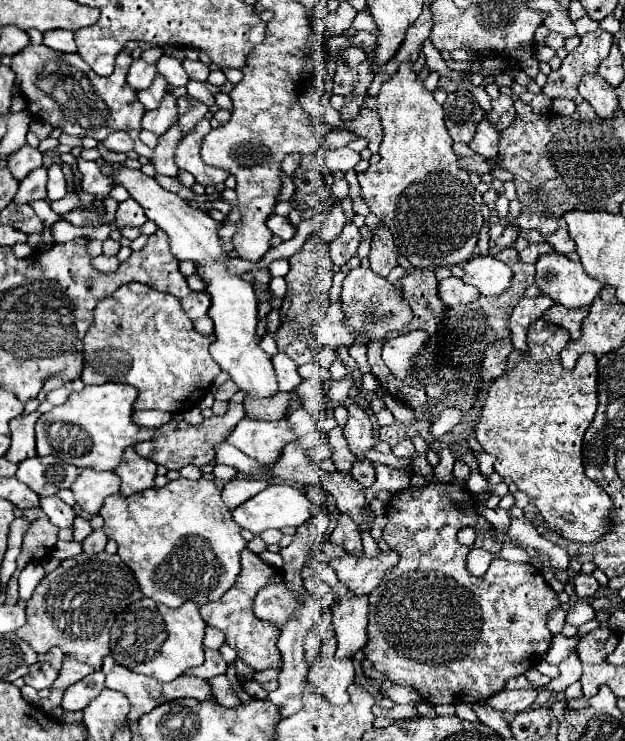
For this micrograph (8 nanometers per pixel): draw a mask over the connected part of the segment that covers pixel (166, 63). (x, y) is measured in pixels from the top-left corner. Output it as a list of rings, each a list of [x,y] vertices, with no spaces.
[[[162,55],[156,63],[156,69],[162,77],[166,77],[166,81],[174,87],[180,87],[180,85],[186,85],[188,83],[188,75],[182,67],[182,63],[176,59],[176,57],[170,57],[170,55]]]

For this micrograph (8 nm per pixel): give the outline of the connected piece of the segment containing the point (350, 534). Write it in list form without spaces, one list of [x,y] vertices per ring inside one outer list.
[[[346,513],[340,515],[338,525],[332,531],[332,535],[330,535],[330,543],[342,545],[346,551],[362,551],[360,529],[358,529],[358,525]]]

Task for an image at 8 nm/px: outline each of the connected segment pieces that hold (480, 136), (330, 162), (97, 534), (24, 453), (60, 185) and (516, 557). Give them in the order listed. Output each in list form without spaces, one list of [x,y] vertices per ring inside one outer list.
[[[484,117],[484,123],[480,123],[470,147],[482,157],[496,157],[500,139],[502,139],[502,133],[488,121],[488,117]]]
[[[338,147],[326,151],[326,167],[330,171],[350,171],[354,165],[360,161],[360,153],[348,149],[348,147]]]
[[[94,529],[86,539],[84,539],[84,551],[86,553],[98,553],[98,551],[104,551],[104,545],[106,545],[106,533],[102,529]]]
[[[38,411],[34,413],[22,413],[10,421],[10,437],[12,445],[4,457],[8,457],[12,463],[20,463],[28,457],[36,457],[34,447],[34,423],[40,417]]]
[[[52,163],[48,167],[48,197],[52,201],[56,201],[56,199],[62,199],[66,195],[66,191],[68,189],[66,189],[64,173],[62,173],[62,169],[60,169],[58,163]]]
[[[502,543],[502,549],[500,549],[498,557],[508,559],[508,561],[518,561],[518,563],[528,563],[530,561],[530,555],[526,553],[526,549],[516,547],[514,543]]]

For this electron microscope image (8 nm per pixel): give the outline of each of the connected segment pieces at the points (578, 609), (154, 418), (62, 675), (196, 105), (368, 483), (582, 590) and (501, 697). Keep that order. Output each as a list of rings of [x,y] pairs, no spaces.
[[[576,603],[574,607],[570,607],[566,611],[566,623],[574,625],[574,627],[580,627],[580,625],[588,623],[590,619],[594,619],[594,609],[588,603]]]
[[[134,411],[132,421],[142,427],[162,427],[172,419],[172,415],[164,411]]]
[[[66,655],[64,661],[62,661],[62,669],[60,669],[60,673],[58,673],[58,679],[54,681],[54,687],[56,687],[56,689],[66,689],[66,687],[70,687],[72,683],[84,679],[84,677],[90,675],[90,673],[94,673],[94,667],[92,667],[92,665],[82,663],[82,661]]]
[[[184,95],[176,101],[176,107],[178,107],[178,123],[182,127],[184,133],[190,133],[192,127],[204,119],[204,115],[208,113],[208,107],[204,103],[200,103],[198,99],[190,97],[190,95]]]
[[[358,459],[356,463],[354,463],[354,467],[352,467],[352,477],[356,477],[358,479],[358,483],[362,483],[364,487],[372,487],[372,483],[374,483],[374,463],[372,461],[368,461],[368,459]]]
[[[578,573],[572,579],[572,585],[574,585],[576,595],[580,597],[592,597],[598,591],[598,581],[592,575],[584,575],[584,573]]]
[[[530,687],[530,689],[514,689],[514,691],[500,691],[496,695],[492,695],[488,699],[488,705],[494,709],[500,709],[504,713],[520,713],[524,709],[528,709],[534,699],[538,697],[538,689]]]

